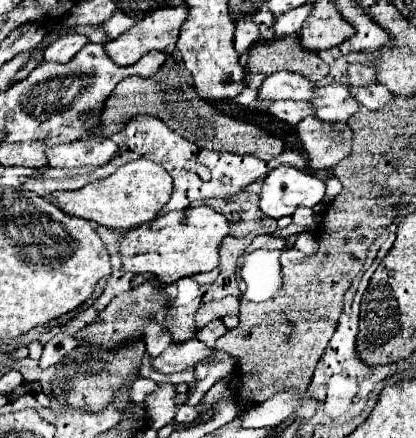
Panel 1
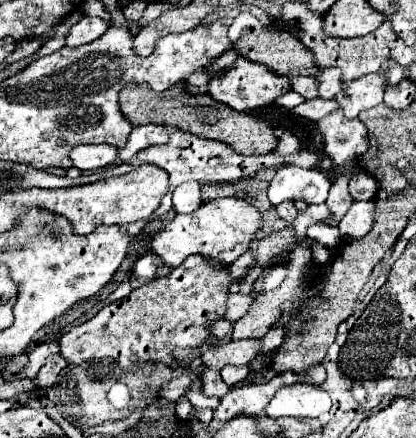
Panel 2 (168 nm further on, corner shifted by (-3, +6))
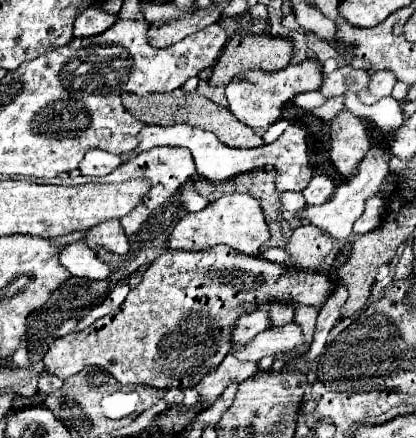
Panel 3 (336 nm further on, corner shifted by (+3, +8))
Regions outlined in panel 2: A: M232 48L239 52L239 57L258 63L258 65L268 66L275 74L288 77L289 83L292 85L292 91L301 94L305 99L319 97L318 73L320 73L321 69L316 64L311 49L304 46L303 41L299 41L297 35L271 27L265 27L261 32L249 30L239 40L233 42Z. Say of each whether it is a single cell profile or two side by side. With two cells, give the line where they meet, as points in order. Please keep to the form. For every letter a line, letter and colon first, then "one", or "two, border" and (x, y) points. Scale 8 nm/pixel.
A: two, border (317, 75), (302, 75), (287, 76)

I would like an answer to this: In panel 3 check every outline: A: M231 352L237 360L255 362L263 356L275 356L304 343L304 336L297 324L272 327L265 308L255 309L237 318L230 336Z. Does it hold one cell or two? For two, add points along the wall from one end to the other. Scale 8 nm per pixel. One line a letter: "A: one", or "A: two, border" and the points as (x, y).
A: two, border (272, 327), (262, 329), (247, 341), (233, 346)

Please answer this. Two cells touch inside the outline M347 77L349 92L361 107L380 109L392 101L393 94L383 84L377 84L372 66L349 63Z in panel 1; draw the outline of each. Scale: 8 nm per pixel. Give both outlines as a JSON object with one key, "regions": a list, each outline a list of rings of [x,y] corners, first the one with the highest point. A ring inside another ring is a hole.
{"regions":[[[[349,63],[347,67],[349,85],[367,87],[369,84],[377,83],[372,66]]],[[[369,84],[367,87],[349,85],[348,87],[358,104],[368,109],[380,109],[393,98],[393,94],[383,84]]]]}

